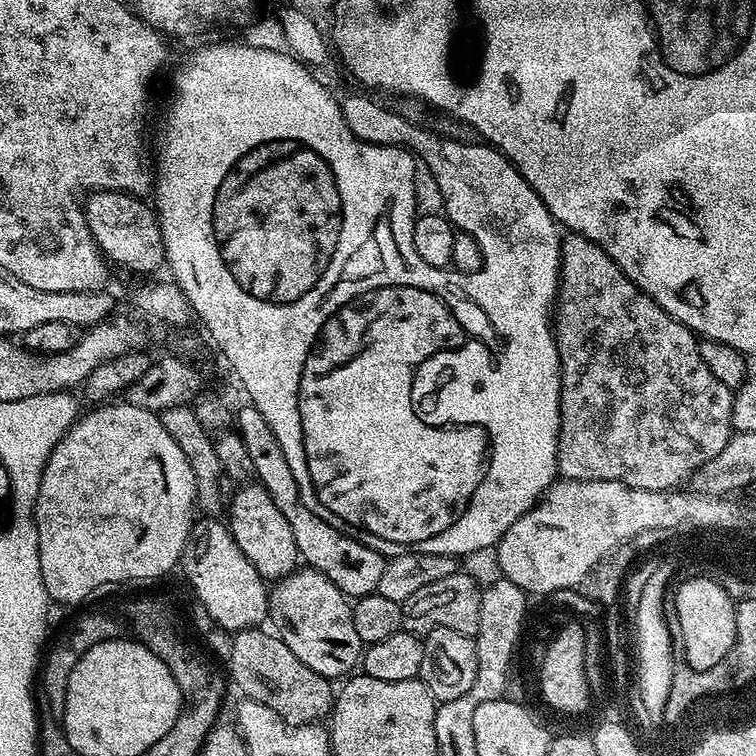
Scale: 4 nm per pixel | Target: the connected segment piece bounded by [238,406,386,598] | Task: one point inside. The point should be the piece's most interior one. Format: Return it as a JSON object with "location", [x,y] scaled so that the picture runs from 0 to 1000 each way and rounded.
{"location":[471,751]}

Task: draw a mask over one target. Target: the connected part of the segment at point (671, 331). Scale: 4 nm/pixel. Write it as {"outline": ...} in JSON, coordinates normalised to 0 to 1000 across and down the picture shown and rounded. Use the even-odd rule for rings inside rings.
{"outline":[[[751,310],[745,313],[741,325],[743,345],[743,380],[738,401],[733,409],[733,438],[735,456],[741,464],[741,578],[738,579],[739,628],[747,635],[800,635],[802,638],[823,638],[828,643],[839,643],[849,648],[870,648],[888,651],[909,642],[923,620],[935,608],[950,606],[955,595],[968,583],[971,567],[968,562],[970,515],[963,513],[944,493],[939,484],[929,476],[922,440],[914,439],[902,426],[897,426],[876,405],[870,405],[868,393],[857,390],[853,382],[843,378],[823,356],[815,351],[786,320],[774,312]]]}

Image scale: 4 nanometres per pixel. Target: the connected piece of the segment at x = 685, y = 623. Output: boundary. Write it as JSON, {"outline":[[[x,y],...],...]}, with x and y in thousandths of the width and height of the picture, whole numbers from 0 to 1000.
{"outline":[[[911,761],[894,782],[892,813],[902,828],[907,876],[927,889],[950,881],[974,848],[974,800],[967,786],[938,761]]]}

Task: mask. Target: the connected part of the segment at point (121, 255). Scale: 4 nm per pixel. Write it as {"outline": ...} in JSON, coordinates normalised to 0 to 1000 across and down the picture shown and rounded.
{"outline":[[[123,254],[111,270],[116,306],[132,332],[151,349],[165,349],[177,360],[201,360],[220,344],[217,310],[210,284],[200,269],[172,254]]]}

